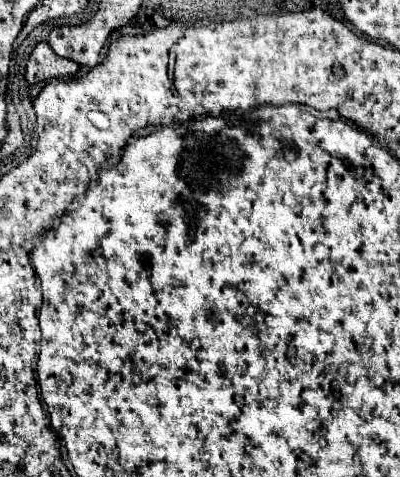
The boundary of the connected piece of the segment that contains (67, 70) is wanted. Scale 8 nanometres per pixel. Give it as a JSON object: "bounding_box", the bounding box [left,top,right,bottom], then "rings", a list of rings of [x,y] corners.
{"bounding_box":[25,42,79,84],"rings":[[[39,42],[29,56],[25,78],[29,84],[37,84],[37,82],[51,80],[51,78],[73,76],[77,70],[79,70],[79,64],[53,54],[47,42]]]}

